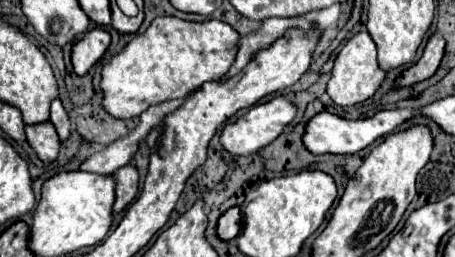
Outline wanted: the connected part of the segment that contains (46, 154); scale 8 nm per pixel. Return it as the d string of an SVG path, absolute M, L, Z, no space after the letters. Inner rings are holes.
M50 120L44 124L26 124L26 138L44 162L56 160L58 148L60 148L60 138Z

